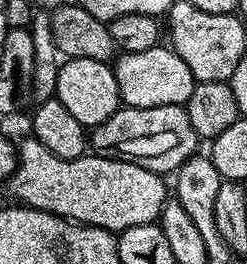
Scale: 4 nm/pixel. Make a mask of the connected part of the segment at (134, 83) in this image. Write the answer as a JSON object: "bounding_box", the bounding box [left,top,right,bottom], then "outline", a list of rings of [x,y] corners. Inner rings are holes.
{"bounding_box":[112,46,195,108],"outline":[[[158,46],[151,50],[121,52],[112,61],[115,82],[119,82],[121,102],[127,108],[150,108],[151,106],[182,106],[188,102],[195,83],[191,70],[168,46]]]}

